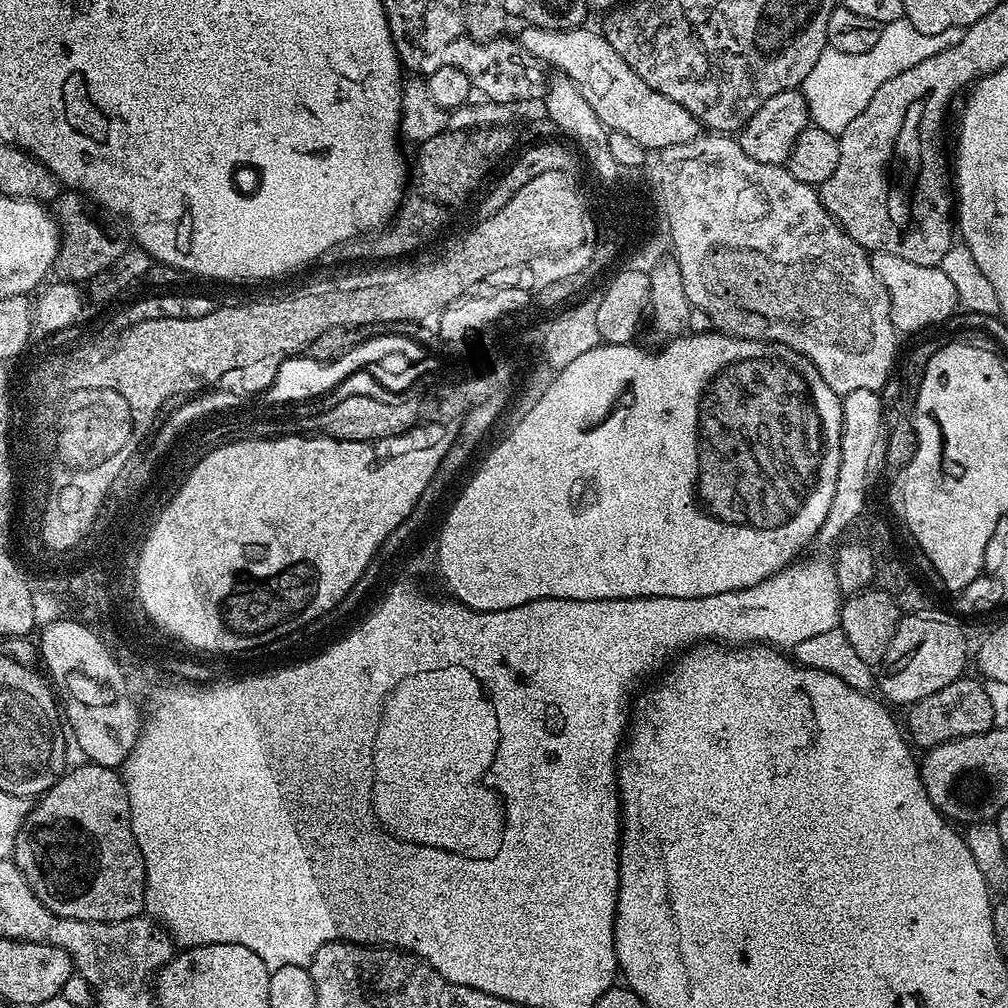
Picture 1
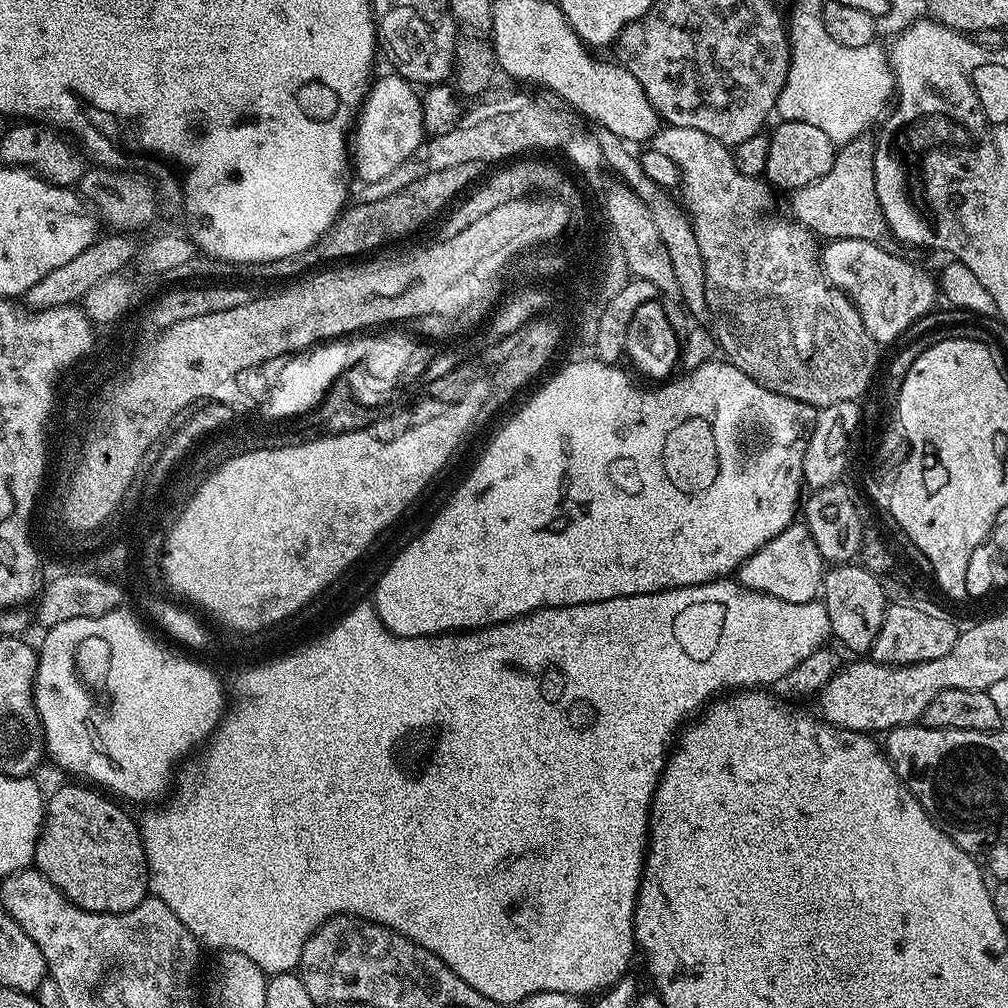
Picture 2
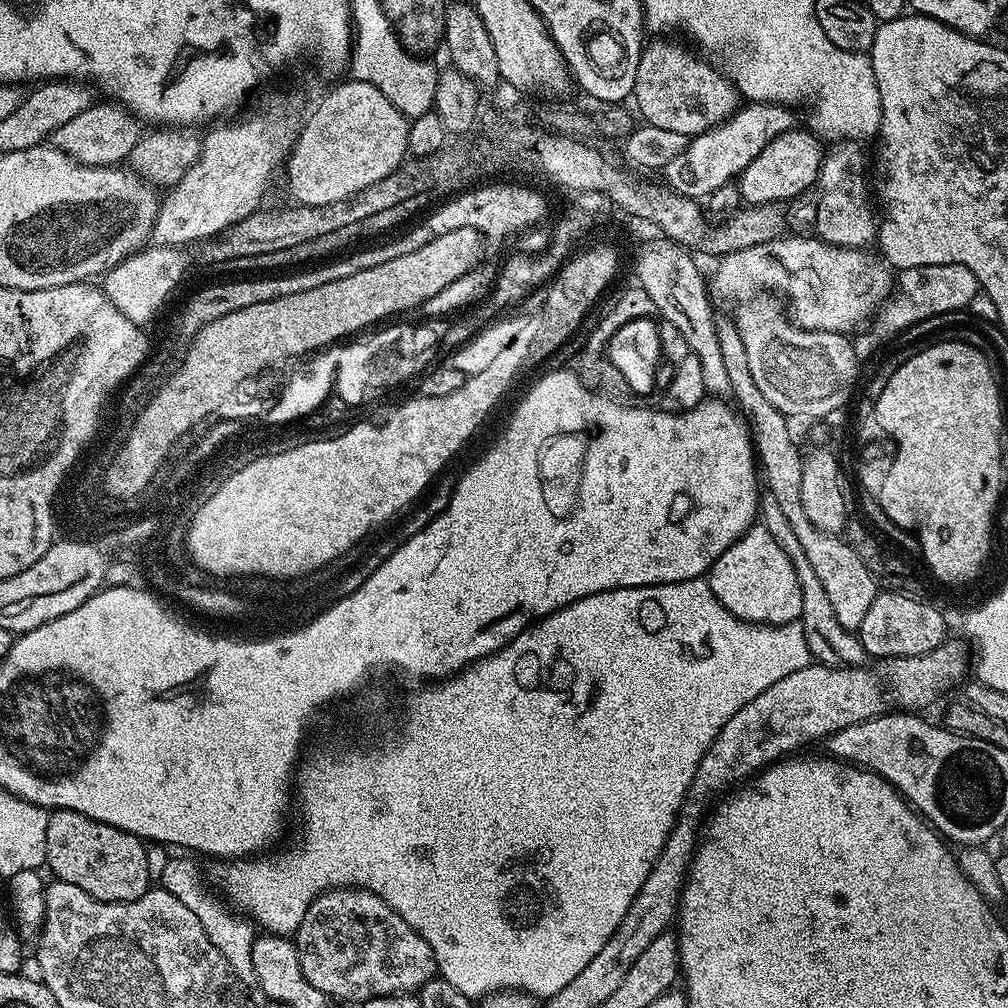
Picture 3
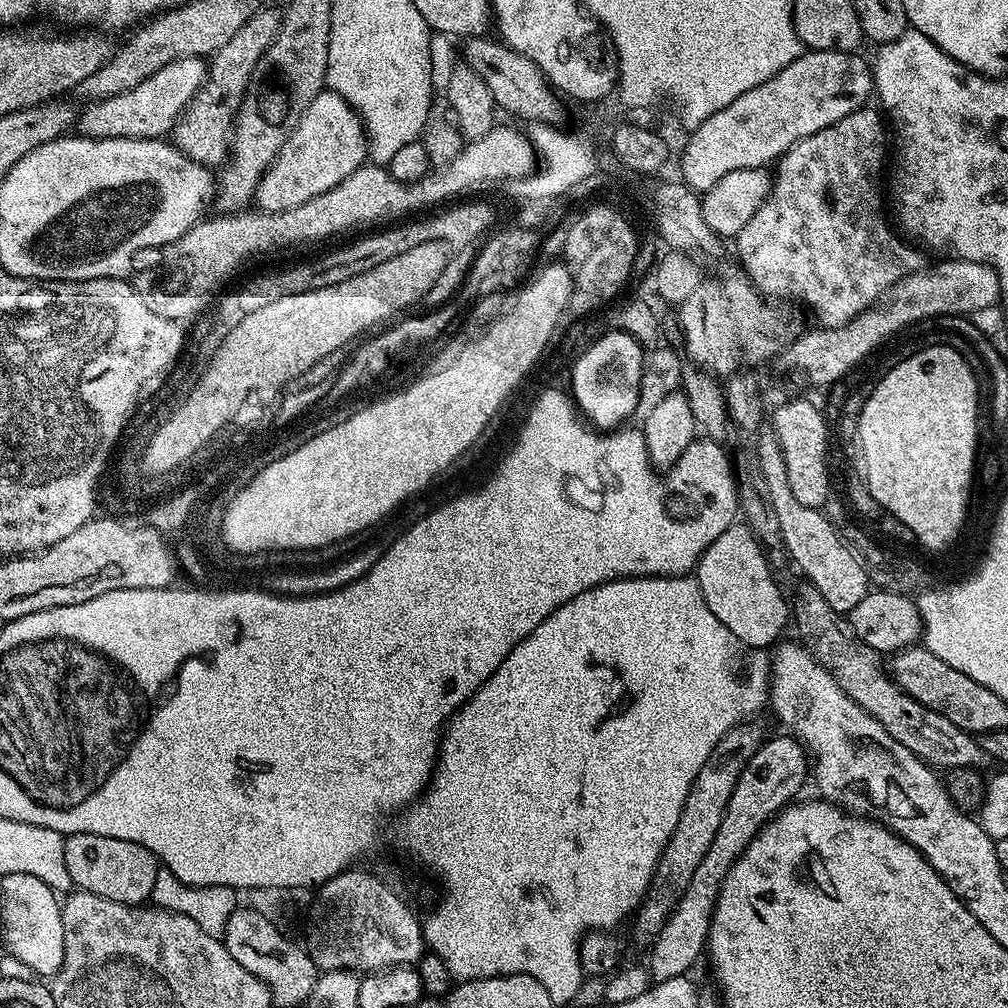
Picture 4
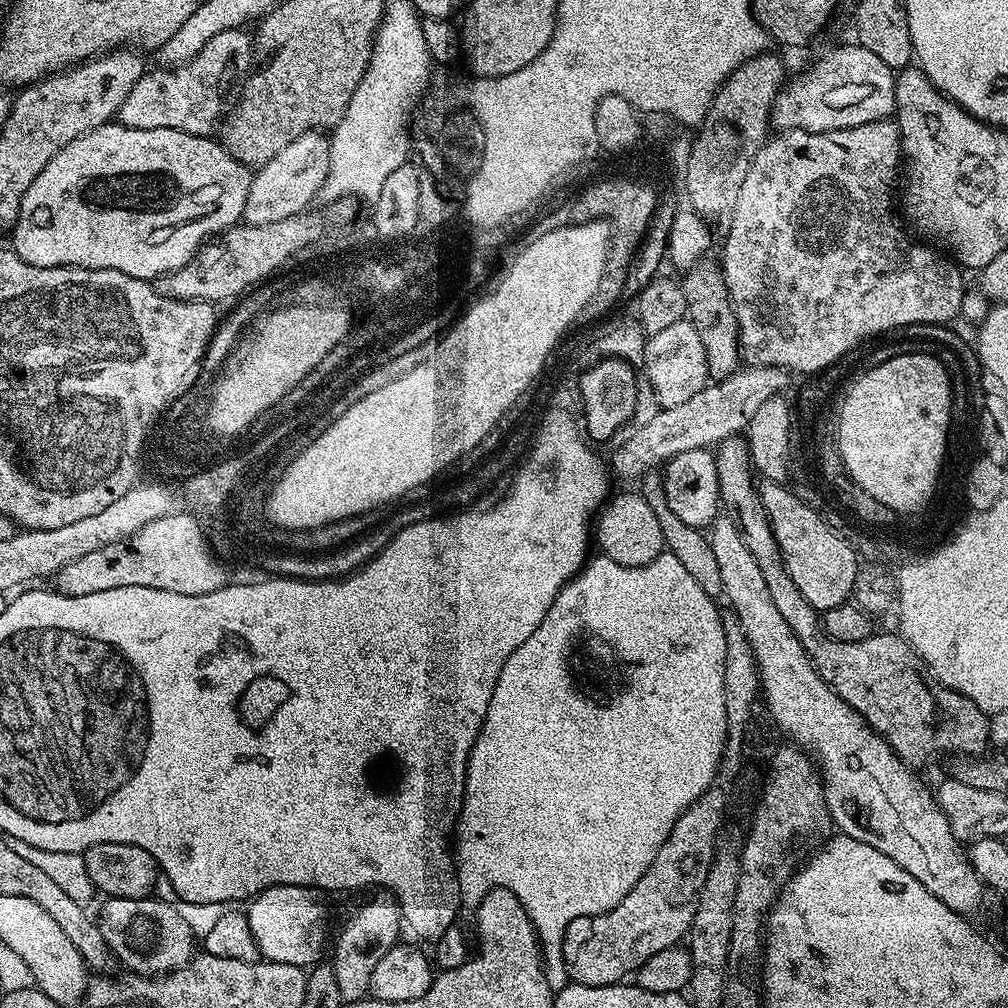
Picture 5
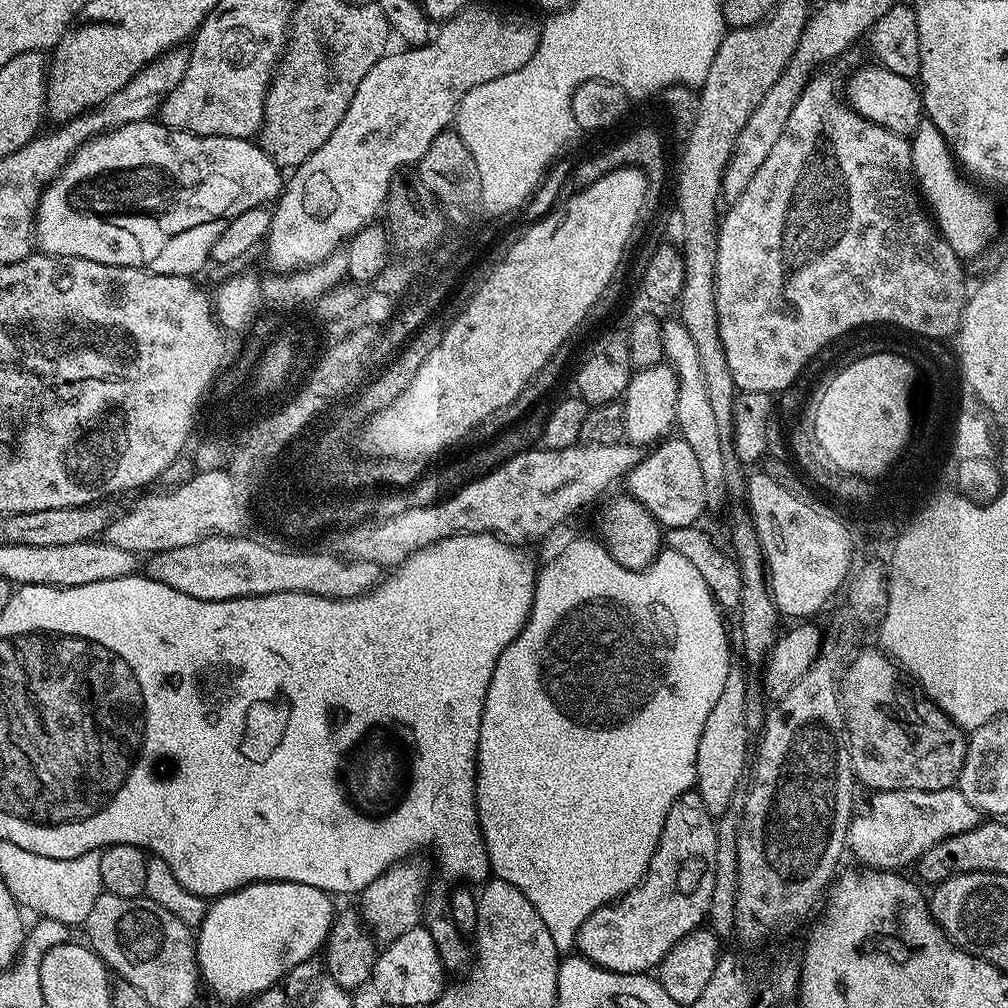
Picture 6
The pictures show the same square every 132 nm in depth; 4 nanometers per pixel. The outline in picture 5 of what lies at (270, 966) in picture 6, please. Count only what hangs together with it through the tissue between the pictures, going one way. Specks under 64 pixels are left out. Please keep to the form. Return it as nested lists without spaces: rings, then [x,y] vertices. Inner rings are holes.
[[[279,884],[251,897],[249,908],[246,908],[250,934],[254,942],[258,942],[258,950],[265,961],[312,966],[321,959],[320,947],[328,932],[328,916],[320,896],[314,888]]]

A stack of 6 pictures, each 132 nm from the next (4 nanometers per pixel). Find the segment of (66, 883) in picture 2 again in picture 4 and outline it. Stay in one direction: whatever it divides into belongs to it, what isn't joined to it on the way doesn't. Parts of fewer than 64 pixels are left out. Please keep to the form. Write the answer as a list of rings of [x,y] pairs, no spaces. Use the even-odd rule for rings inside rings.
[[[74,834],[64,841],[66,870],[79,891],[98,894],[110,902],[140,906],[151,897],[158,869],[156,856],[146,846],[126,838],[106,838],[106,834]]]

